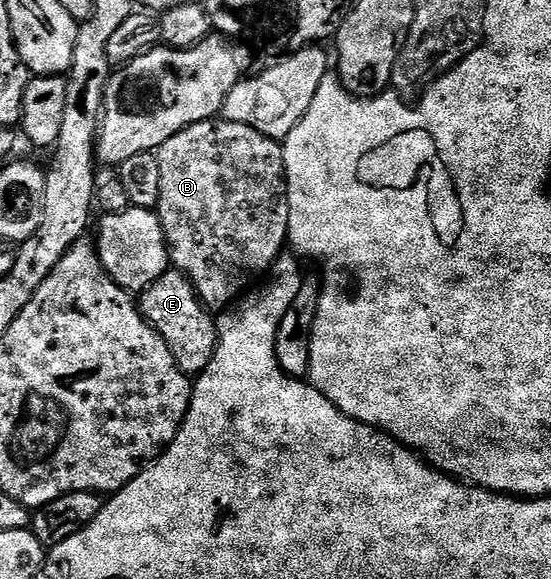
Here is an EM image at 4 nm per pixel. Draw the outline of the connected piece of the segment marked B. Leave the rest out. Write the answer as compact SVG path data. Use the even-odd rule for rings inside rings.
M215 118L189 124L168 138L156 153L162 182L156 211L166 231L173 267L193 280L204 304L211 309L221 309L239 299L259 277L269 273L287 247L290 197L283 145L244 122Z

